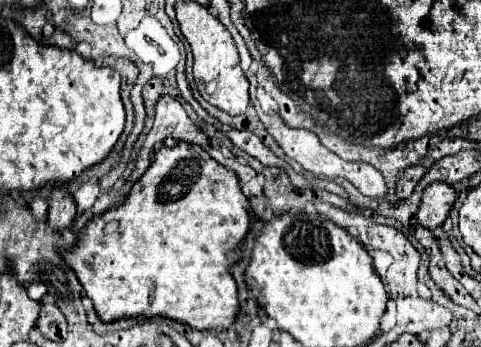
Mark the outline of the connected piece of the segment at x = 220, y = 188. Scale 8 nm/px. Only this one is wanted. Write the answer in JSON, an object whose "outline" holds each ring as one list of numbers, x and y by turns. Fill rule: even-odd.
{"outline":[[178,142,172,148,162,146,154,152,150,168,130,188,128,196,118,206,94,216,78,232,76,246,70,252,62,250,62,258,84,286,102,322,130,316,166,316,194,330,212,330,230,326,238,314,236,282,230,274,234,260,230,252,236,250,238,262,238,246,252,222,254,214,240,190,238,176,210,158,200,146]]}

